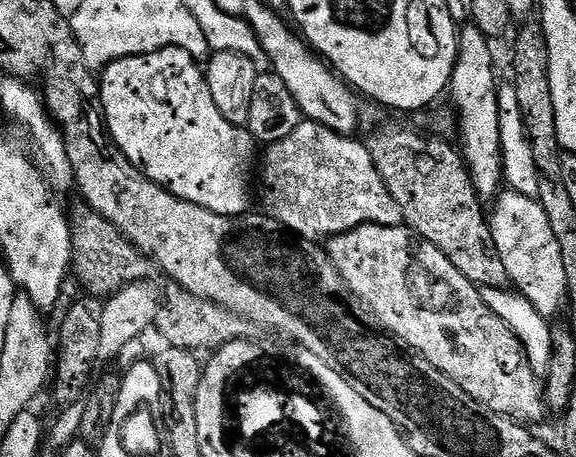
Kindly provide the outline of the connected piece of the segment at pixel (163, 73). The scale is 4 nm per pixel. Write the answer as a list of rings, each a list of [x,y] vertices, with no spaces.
[[[165,48],[152,54],[120,58],[101,69],[100,87],[102,90],[102,113],[106,116],[106,128],[109,130],[110,136],[116,142],[116,146],[120,146],[122,153],[147,178],[169,188],[170,192],[176,194],[181,200],[187,200],[196,206],[204,206],[204,210],[212,210],[216,214],[244,216],[251,211],[250,175],[254,172],[254,148],[256,149],[256,141],[252,138],[252,134],[246,131],[245,127],[233,125],[232,122],[228,122],[227,118],[224,118],[223,114],[220,114],[219,107],[216,106],[215,99],[212,98],[212,93],[206,81],[206,73],[200,67],[199,61],[193,60],[188,53],[179,48]]]

